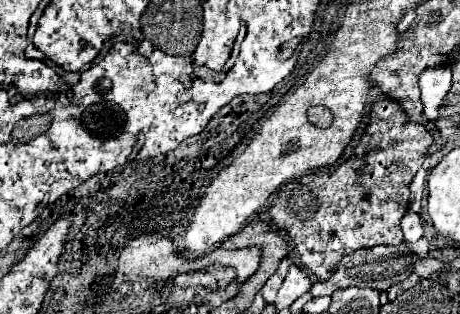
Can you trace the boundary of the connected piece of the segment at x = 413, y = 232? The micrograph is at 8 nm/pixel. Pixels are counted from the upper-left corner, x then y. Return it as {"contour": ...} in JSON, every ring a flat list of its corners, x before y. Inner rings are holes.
{"contour":[[411,209,405,213,403,221,401,221,401,229,405,233,405,241,407,243,415,243,423,237,423,223,421,217,417,213,413,213]]}

